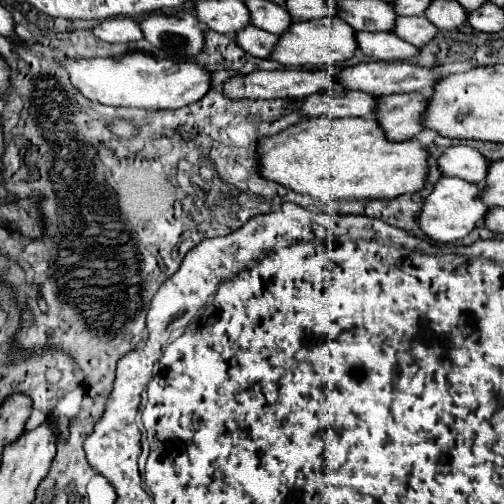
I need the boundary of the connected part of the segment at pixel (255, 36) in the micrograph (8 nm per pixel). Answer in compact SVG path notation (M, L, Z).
M252 24L236 34L238 46L242 50L246 50L248 54L256 56L256 58L270 58L272 56L272 48L276 48L276 40L278 38L280 38L278 34L264 32L262 28L256 28Z

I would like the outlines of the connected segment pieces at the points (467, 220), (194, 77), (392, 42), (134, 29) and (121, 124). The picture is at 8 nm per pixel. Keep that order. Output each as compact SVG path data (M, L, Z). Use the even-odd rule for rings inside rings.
M442 176L434 184L430 196L424 200L424 206L418 212L416 224L430 240L448 244L448 242L464 238L478 224L478 220L484 218L486 212L488 212L488 206L480 200L478 184L472 184L472 182L466 182L466 180L460 180L460 178Z
M130 52L120 58L72 58L66 66L70 72L72 84L90 100L108 104L108 106L126 106L126 108L182 108L200 100L208 92L210 74L190 62L172 62L154 58L142 52Z
M356 32L358 48L372 60L400 62L418 56L418 48L400 40L394 32Z
M108 18L92 28L92 32L110 44L122 44L122 42L136 42L142 40L140 24L132 18Z
M116 120L112 124L112 132L118 134L118 136L122 136L122 138L130 138L134 134L134 126L130 122L126 122L126 120Z

